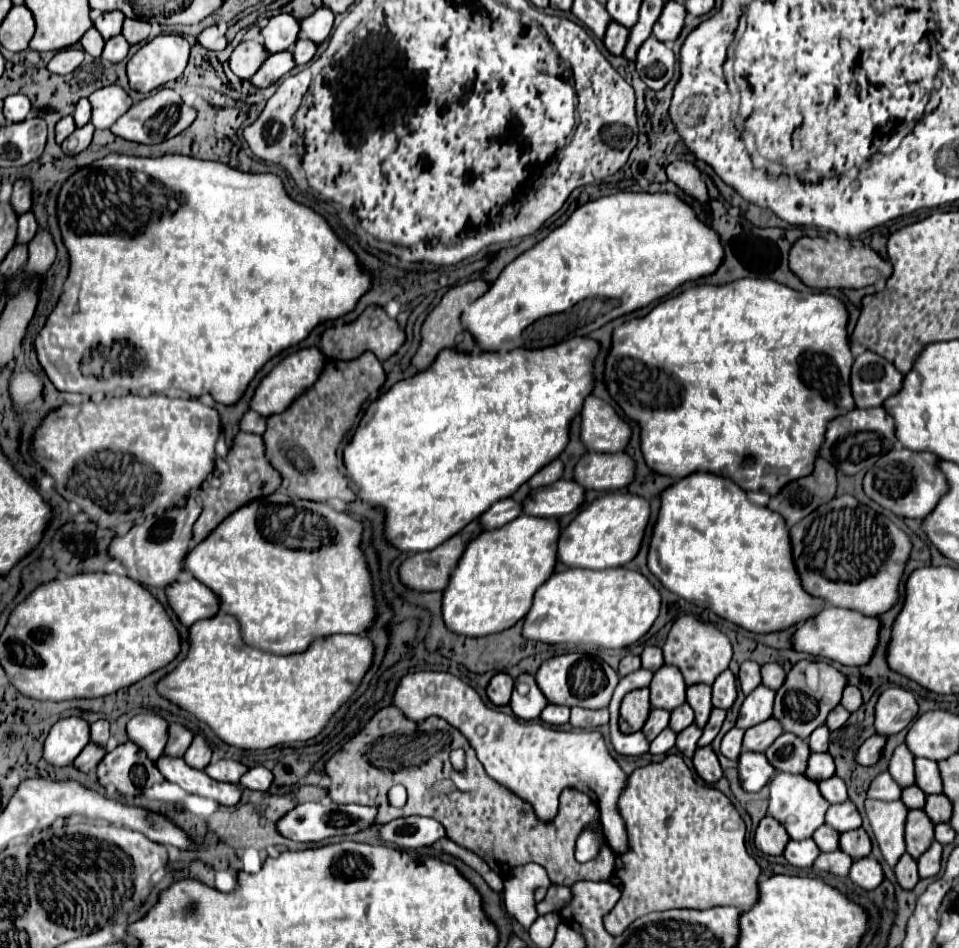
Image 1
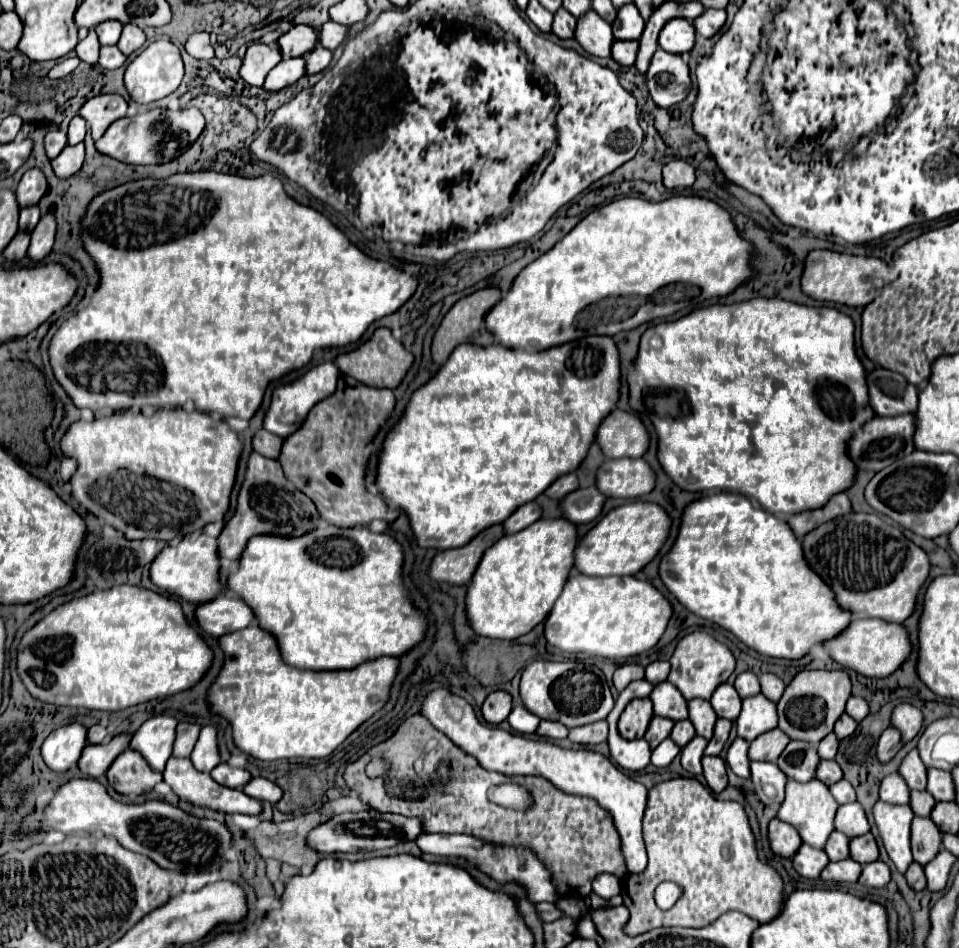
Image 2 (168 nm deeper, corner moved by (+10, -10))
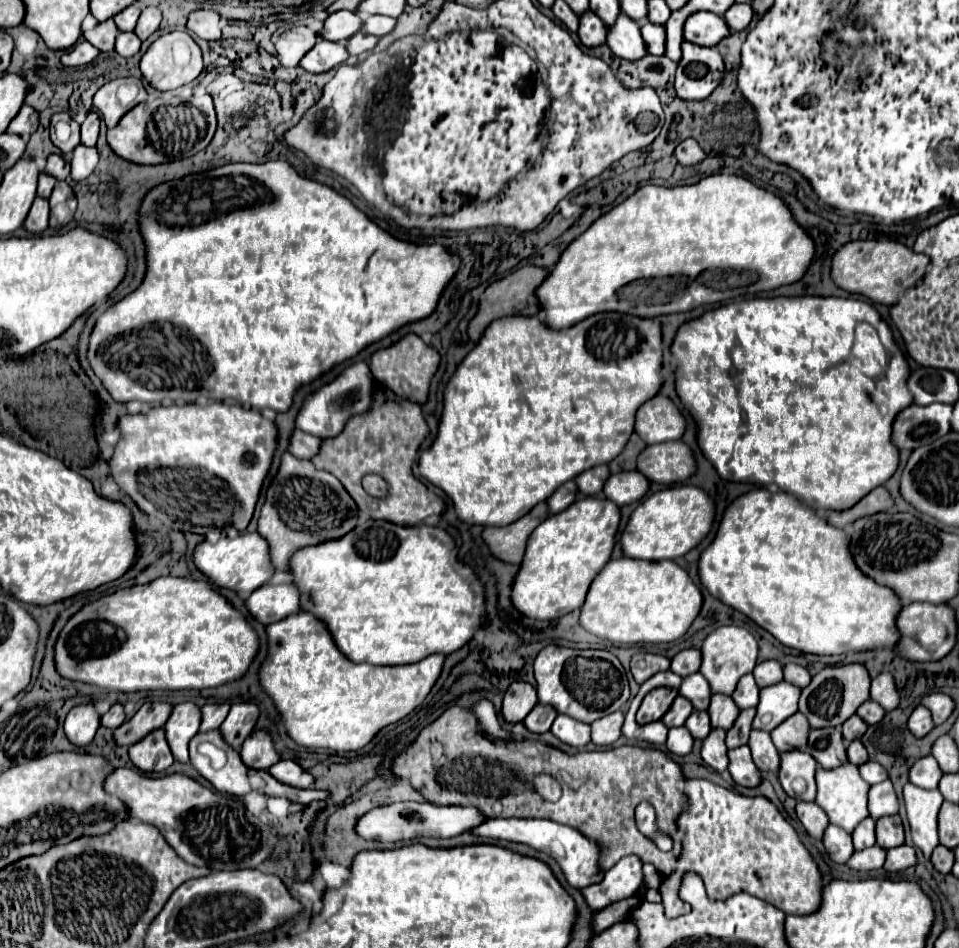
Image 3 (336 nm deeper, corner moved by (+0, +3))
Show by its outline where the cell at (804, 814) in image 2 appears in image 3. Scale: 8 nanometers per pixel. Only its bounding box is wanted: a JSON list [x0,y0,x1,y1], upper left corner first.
[817,763,869,831]

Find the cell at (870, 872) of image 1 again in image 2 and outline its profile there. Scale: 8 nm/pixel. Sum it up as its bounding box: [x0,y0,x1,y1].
[859,860,889,888]

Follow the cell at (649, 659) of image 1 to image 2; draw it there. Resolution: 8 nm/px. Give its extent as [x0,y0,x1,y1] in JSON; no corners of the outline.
[645,660,669,684]

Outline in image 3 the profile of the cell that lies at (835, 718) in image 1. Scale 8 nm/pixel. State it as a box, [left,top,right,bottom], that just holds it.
[857,701,885,725]

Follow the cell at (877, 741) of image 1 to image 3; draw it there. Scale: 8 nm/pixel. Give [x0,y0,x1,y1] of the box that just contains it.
[907,705,935,737]

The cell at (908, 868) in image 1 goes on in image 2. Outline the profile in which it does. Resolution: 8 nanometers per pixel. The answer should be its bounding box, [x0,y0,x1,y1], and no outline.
[905,862,925,890]

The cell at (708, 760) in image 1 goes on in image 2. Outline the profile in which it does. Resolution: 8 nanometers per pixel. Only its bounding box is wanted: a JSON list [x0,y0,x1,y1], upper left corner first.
[703,756,727,792]

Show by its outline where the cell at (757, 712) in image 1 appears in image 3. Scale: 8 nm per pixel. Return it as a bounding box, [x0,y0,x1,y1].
[753,683,801,731]

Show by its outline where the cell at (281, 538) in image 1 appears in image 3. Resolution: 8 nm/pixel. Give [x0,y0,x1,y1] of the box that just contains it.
[291,521,489,665]

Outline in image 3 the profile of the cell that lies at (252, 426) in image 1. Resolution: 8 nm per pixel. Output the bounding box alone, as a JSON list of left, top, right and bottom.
[289,429,321,459]

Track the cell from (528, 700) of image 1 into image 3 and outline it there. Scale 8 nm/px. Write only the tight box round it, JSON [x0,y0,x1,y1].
[523,703,557,733]

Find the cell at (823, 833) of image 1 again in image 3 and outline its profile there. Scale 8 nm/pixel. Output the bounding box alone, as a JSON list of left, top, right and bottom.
[853,817,877,851]

